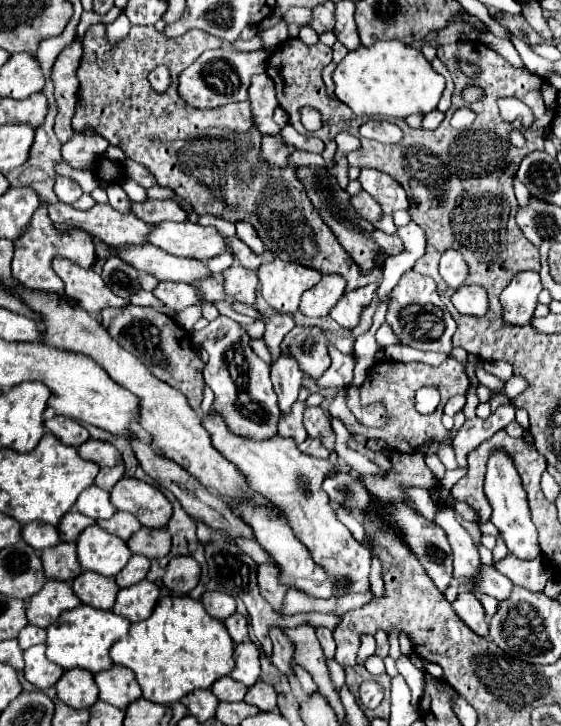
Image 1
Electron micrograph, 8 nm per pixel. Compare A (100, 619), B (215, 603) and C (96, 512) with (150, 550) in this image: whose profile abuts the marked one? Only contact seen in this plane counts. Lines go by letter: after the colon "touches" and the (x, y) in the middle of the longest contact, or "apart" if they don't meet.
A: apart
B: apart
C: apart

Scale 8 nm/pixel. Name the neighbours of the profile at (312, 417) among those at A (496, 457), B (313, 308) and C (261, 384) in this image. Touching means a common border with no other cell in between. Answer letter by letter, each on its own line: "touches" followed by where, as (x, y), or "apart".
A: apart
B: apart
C: apart

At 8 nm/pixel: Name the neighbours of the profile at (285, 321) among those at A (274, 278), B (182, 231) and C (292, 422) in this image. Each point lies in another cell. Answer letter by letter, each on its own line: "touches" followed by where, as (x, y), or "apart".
A: touches (282, 313)
B: apart
C: apart

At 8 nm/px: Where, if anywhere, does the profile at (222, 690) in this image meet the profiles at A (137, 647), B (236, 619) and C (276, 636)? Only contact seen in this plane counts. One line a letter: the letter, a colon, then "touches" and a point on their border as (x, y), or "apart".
A: touches (218, 678)
B: apart
C: apart

